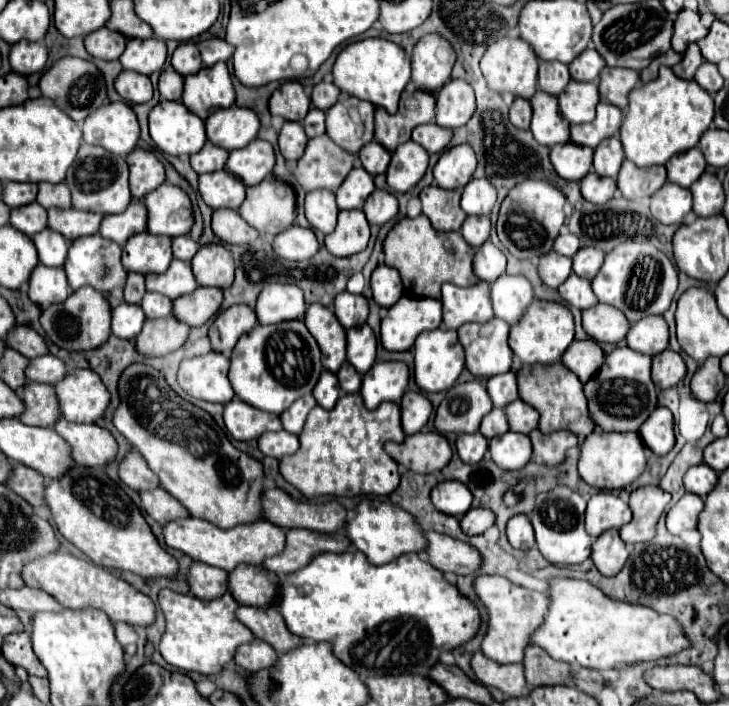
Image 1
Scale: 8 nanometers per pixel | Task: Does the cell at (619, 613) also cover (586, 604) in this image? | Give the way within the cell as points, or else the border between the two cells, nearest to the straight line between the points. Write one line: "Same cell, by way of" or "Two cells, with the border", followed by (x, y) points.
Same cell, by way of (602, 610)

